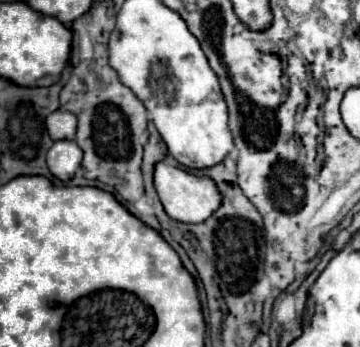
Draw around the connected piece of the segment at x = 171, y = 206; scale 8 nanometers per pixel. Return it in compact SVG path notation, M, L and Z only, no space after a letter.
M159 161L155 165L155 173L153 173L153 183L155 183L155 191L159 195L159 201L165 209L165 213L181 223L201 223L205 221L221 203L221 193L217 191L217 185L207 179L207 177L195 177L183 169L177 169L173 165L167 165L163 161Z

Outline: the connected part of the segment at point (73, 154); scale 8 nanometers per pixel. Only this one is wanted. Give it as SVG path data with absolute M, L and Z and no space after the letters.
M55 141L47 153L47 165L51 173L65 183L75 175L81 165L81 159L83 151L75 141Z

